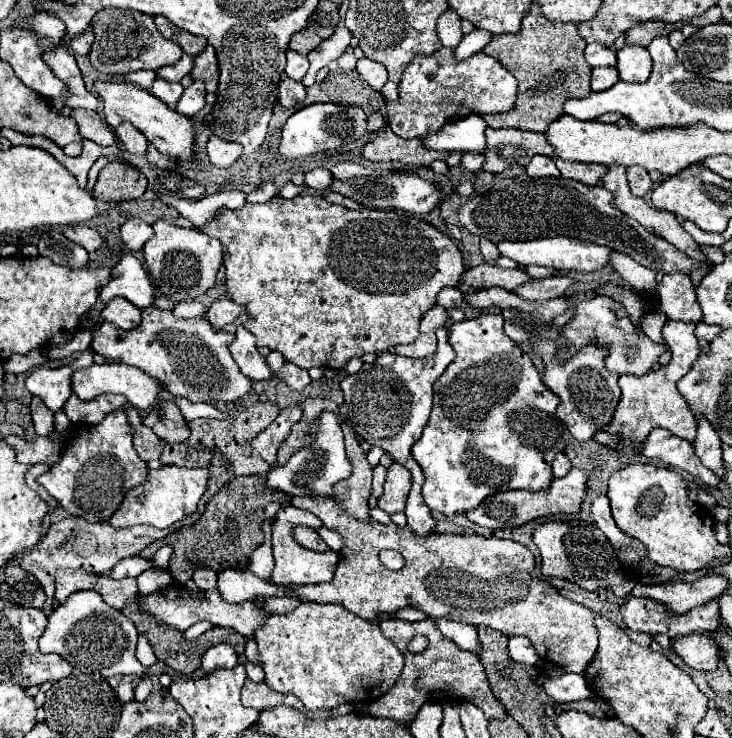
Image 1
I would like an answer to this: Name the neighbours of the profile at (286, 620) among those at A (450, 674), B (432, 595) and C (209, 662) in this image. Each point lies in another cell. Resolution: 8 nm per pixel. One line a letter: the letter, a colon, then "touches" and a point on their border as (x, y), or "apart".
A: touches (402, 667)
B: touches (344, 608)
C: apart

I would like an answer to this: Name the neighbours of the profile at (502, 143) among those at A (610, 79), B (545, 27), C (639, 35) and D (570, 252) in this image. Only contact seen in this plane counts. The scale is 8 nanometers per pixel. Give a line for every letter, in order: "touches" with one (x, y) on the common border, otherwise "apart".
A: apart
B: touches (516, 128)
C: apart
D: apart

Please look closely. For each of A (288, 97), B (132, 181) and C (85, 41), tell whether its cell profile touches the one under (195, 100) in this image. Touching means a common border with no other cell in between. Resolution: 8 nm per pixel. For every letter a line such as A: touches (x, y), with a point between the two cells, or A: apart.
A: apart
B: apart
C: apart

